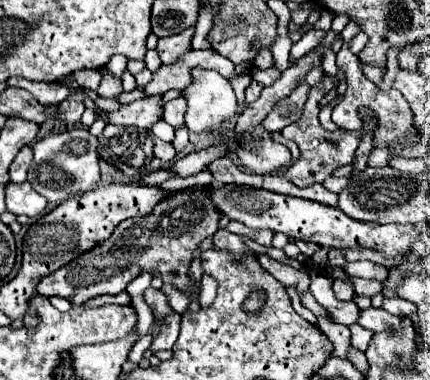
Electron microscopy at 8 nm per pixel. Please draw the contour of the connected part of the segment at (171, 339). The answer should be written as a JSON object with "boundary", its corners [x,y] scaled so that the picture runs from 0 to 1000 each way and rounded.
{"boundary":[[[398,821],[379,842],[370,884],[360,884],[360,895],[356,895],[351,926],[360,926],[360,921],[398,921],[402,916],[412,884],[416,884],[416,847],[421,847],[421,832],[412,821]]]}

